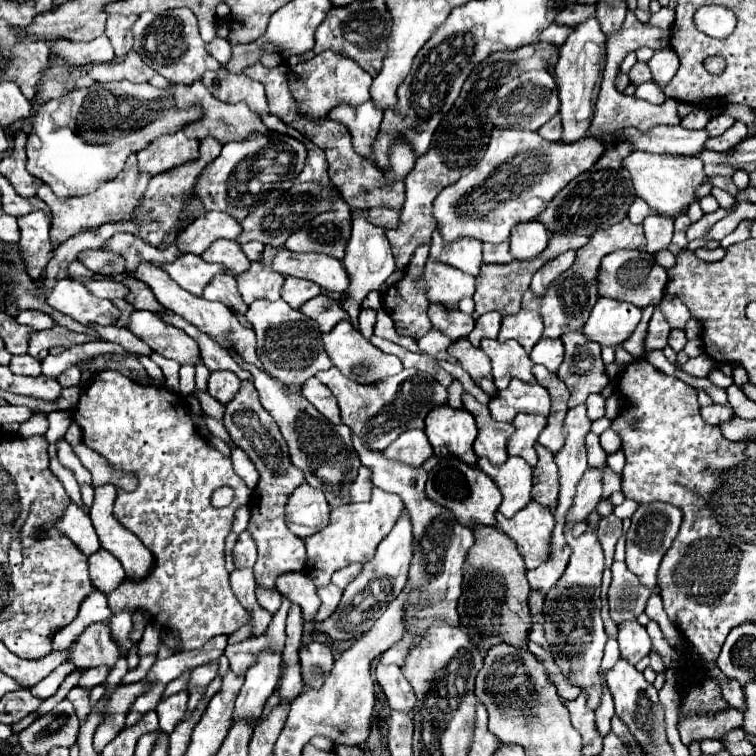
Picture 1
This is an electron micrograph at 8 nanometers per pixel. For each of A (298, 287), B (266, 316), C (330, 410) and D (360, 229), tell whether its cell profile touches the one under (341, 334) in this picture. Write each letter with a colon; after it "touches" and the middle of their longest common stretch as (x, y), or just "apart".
A: apart
B: touches (325, 350)
C: apart
D: touches (352, 325)

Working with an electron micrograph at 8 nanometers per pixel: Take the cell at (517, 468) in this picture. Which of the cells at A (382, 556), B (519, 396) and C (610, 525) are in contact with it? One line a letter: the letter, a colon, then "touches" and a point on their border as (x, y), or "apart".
A: apart
B: apart
C: apart

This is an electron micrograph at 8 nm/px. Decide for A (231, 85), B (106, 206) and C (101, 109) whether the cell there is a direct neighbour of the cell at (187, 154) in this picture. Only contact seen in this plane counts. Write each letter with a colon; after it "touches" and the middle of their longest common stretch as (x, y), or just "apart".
A: apart
B: touches (138, 168)
C: touches (157, 138)

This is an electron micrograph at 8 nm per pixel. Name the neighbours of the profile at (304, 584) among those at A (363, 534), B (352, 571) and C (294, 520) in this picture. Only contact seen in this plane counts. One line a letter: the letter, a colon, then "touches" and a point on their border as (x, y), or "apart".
A: touches (310, 578)
B: apart
C: apart

